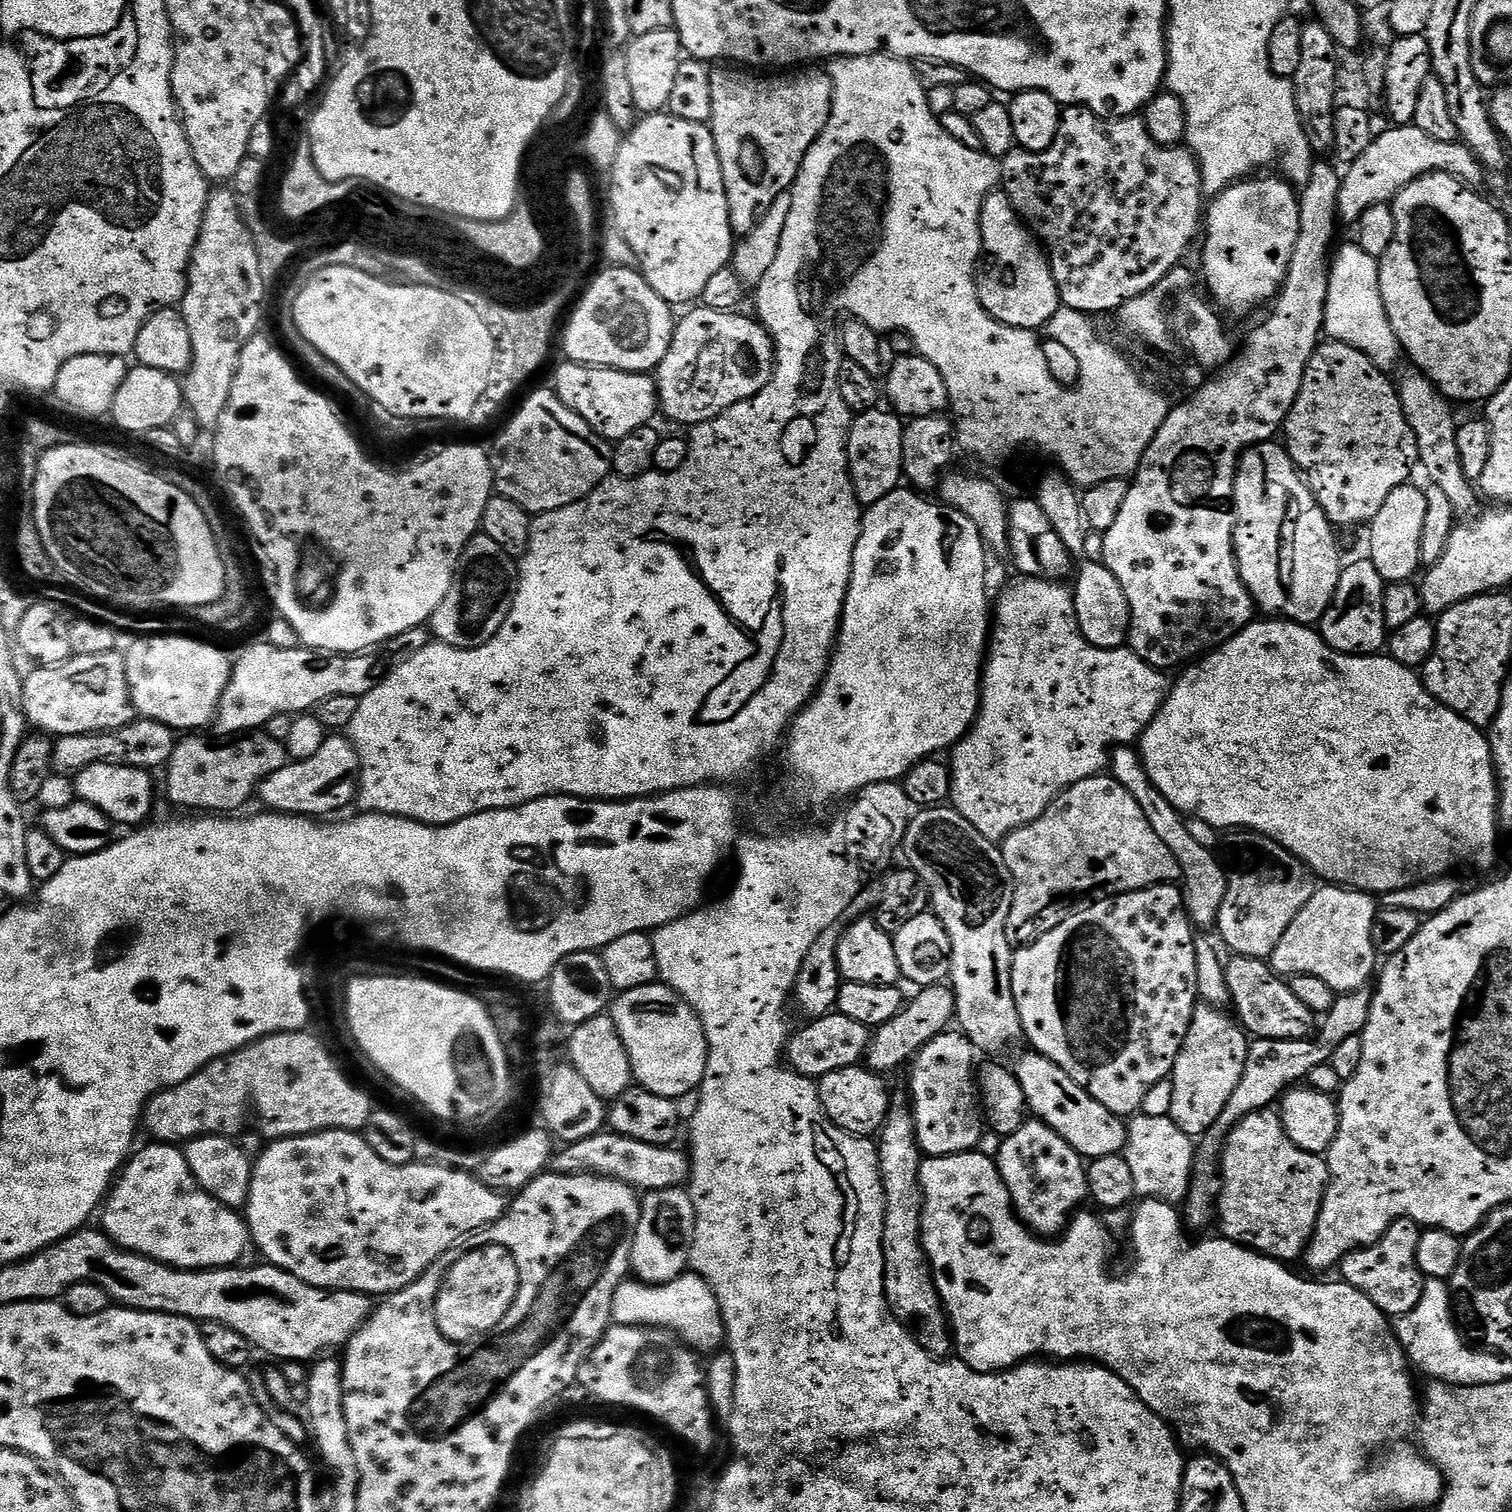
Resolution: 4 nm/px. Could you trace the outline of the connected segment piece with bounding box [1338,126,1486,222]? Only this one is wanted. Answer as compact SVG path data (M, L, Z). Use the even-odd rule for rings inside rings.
M1392 126L1389 129L1389 132L1384 132L1381 136L1379 133L1373 139L1362 158L1347 165L1338 194L1341 221L1359 221L1361 214L1370 210L1370 206L1388 204L1407 184L1429 172L1445 172L1469 186L1476 186L1486 176L1480 161L1462 142L1438 142L1435 138L1422 134L1422 130L1414 126Z

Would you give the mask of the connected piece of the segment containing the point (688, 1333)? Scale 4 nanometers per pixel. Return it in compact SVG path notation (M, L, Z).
M695 1274L679 1276L669 1284L642 1284L635 1278L625 1279L612 1299L612 1320L639 1328L666 1328L700 1354L715 1353L726 1340L724 1319L712 1287Z

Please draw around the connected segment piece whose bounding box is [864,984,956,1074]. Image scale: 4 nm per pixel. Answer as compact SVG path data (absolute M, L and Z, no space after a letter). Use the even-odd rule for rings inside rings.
M931 984L928 988L919 989L917 996L907 1001L899 1015L890 1024L878 1028L871 1037L868 1045L868 1054L865 1063L872 1071L881 1074L900 1067L904 1062L909 1063L936 1036L949 1031L956 1014L956 995L951 987L944 984Z

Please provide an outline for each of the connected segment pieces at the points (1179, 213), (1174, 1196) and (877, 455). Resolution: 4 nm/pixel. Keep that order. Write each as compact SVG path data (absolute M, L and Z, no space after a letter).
M1065 107L1060 113L1058 134L1050 147L1041 152L1013 150L1009 156L1003 157L1000 166L1000 178L1002 190L1010 198L1014 210L1039 237L1046 249L1048 265L1052 267L1061 305L1078 312L1087 314L1095 314L1094 312L1115 313L1126 302L1160 286L1164 276L1184 260L1182 259L1184 251L1191 246L1196 231L1199 228L1201 231L1202 228L1202 209L1206 204L1206 193L1204 191L1204 179L1200 173L1200 163L1196 161L1192 149L1187 146L1162 146L1158 142L1154 142L1154 138L1150 138L1150 130L1146 130L1144 117L1140 114L1105 118L1094 114L1089 108Z
M1137 1113L1129 1119L1127 1142L1123 1150L1126 1162L1129 1163L1130 1171L1133 1173L1135 1192L1141 1199L1154 1199L1166 1201L1173 1206L1183 1203L1189 1192L1192 1183L1192 1168L1195 1164L1195 1143L1193 1137L1186 1135L1169 1115Z
M884 406L871 408L869 412L859 413L848 430L848 473L852 475L852 485L856 488L856 498L861 505L871 506L886 498L901 487L904 474L902 462L902 434L905 421L897 413Z

